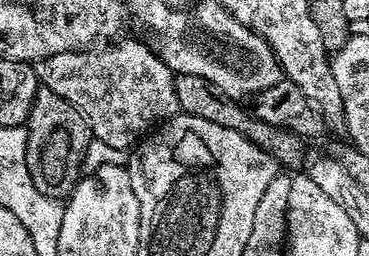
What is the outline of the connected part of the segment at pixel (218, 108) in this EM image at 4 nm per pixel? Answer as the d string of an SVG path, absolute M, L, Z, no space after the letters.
M179 74L175 77L174 87L176 88L176 100L181 113L191 114L204 120L212 120L224 128L232 128L236 132L240 132L249 142L271 154L279 167L290 168L286 166L300 165L298 167L301 167L303 165L302 145L304 145L304 139L300 135L293 134L292 131L288 131L283 127L274 127L272 124L258 119L247 107L246 110L242 107L243 103L239 99L231 98L223 90L216 88L216 84L212 84L200 76Z

